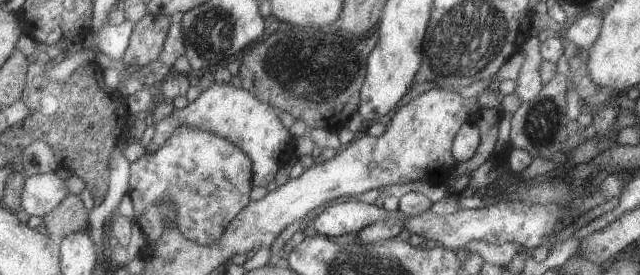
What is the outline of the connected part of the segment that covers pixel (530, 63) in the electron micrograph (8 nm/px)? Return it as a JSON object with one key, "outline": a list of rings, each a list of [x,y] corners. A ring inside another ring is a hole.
{"outline":[[[530,36],[522,45],[524,59],[515,79],[515,91],[522,102],[532,99],[543,83],[539,74],[539,65],[542,58],[539,52],[539,40],[537,36]]]}

